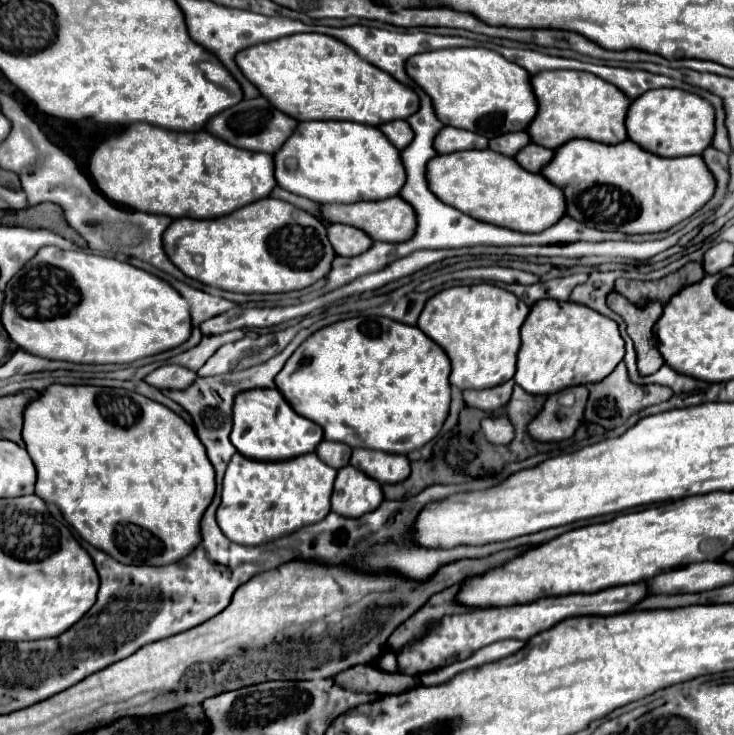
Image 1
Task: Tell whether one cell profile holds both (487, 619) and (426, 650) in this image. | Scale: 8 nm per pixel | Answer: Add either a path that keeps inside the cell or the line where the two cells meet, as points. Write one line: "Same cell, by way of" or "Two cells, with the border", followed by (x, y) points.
Same cell, by way of (461, 621), (457, 642), (442, 650)

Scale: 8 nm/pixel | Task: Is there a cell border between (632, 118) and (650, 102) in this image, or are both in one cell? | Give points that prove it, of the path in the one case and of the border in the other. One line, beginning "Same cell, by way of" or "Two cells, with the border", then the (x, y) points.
Same cell, by way of (637, 107)

